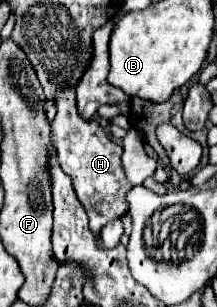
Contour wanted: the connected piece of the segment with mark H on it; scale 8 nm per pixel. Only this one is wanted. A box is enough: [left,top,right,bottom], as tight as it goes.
[51,91,131,235]

